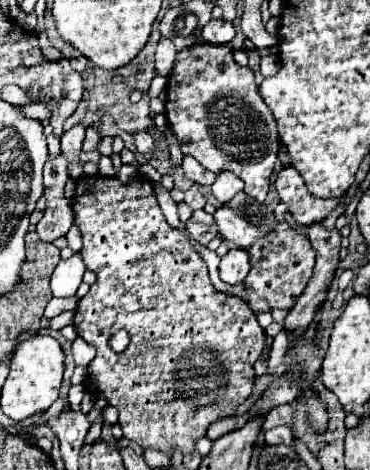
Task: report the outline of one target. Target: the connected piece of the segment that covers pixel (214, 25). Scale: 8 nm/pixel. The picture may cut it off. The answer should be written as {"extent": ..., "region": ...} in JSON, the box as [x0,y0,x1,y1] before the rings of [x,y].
{"extent":[202,20,236,44],"region":[[[210,20],[202,28],[202,40],[208,44],[228,44],[234,38],[236,30],[226,20]]]}

